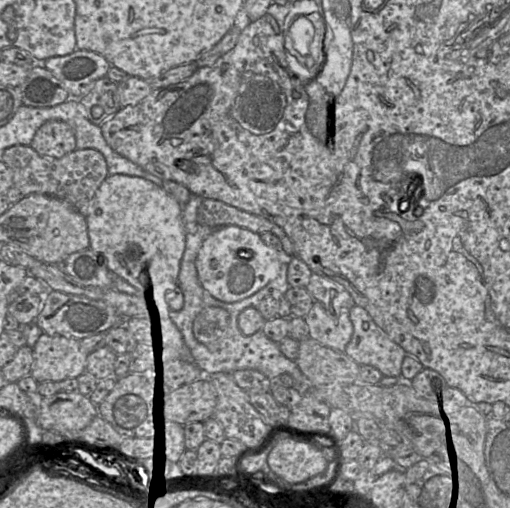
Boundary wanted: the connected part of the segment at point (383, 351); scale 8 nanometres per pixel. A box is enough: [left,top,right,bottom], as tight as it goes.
[344,306,405,377]

